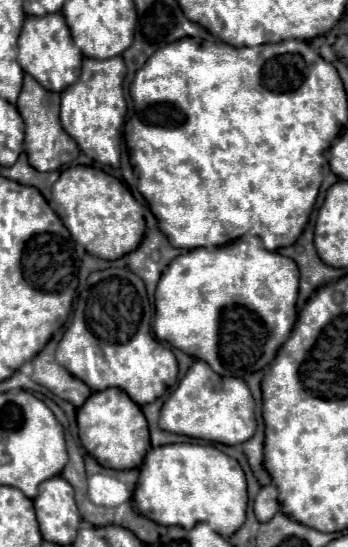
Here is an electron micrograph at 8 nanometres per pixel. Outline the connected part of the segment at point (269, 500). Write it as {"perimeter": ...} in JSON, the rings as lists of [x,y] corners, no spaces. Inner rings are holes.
{"perimeter":[[[270,484],[260,488],[256,500],[254,500],[254,514],[260,522],[268,522],[276,512],[280,510],[278,506],[278,490]]]}

